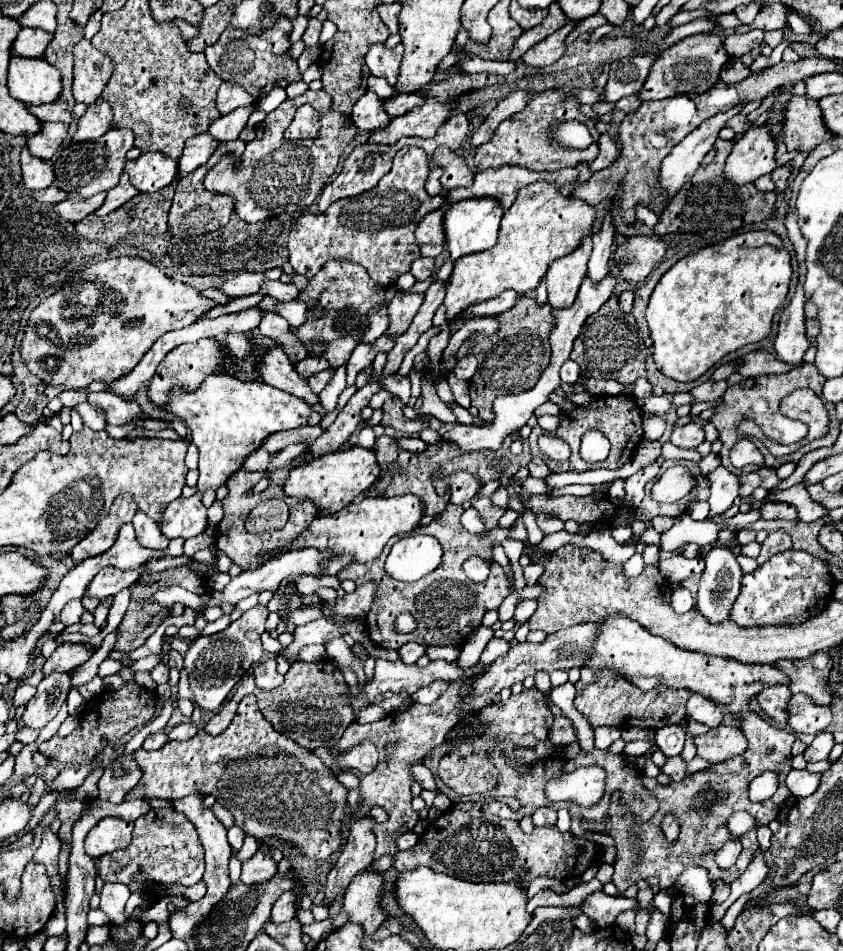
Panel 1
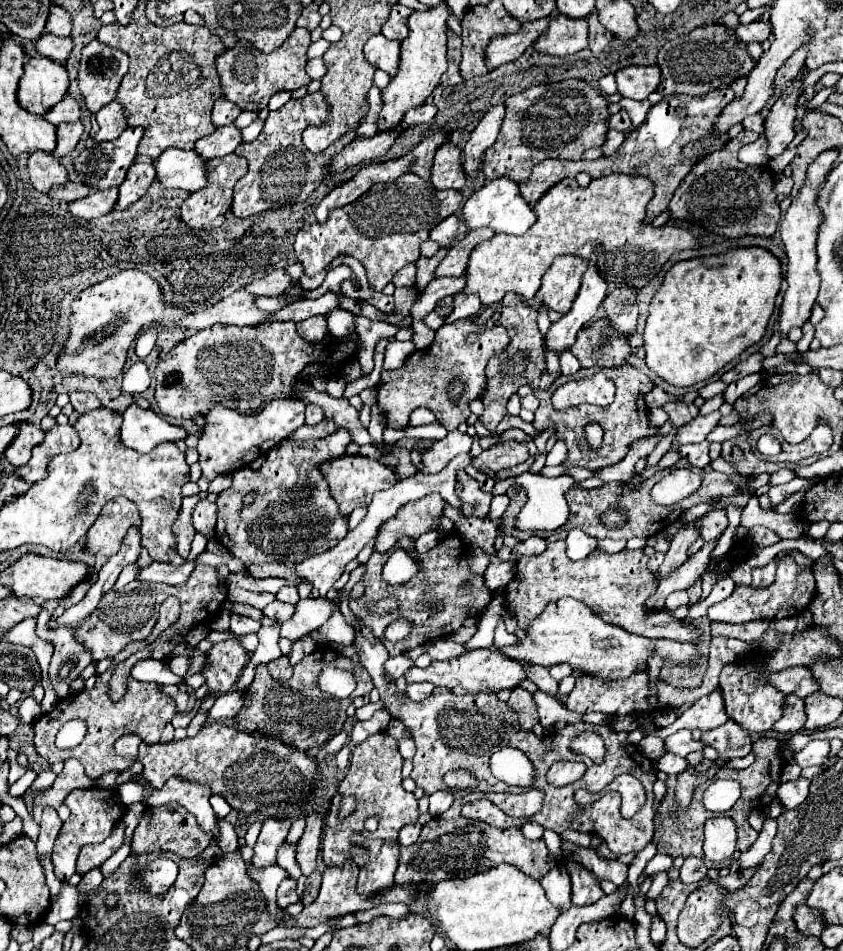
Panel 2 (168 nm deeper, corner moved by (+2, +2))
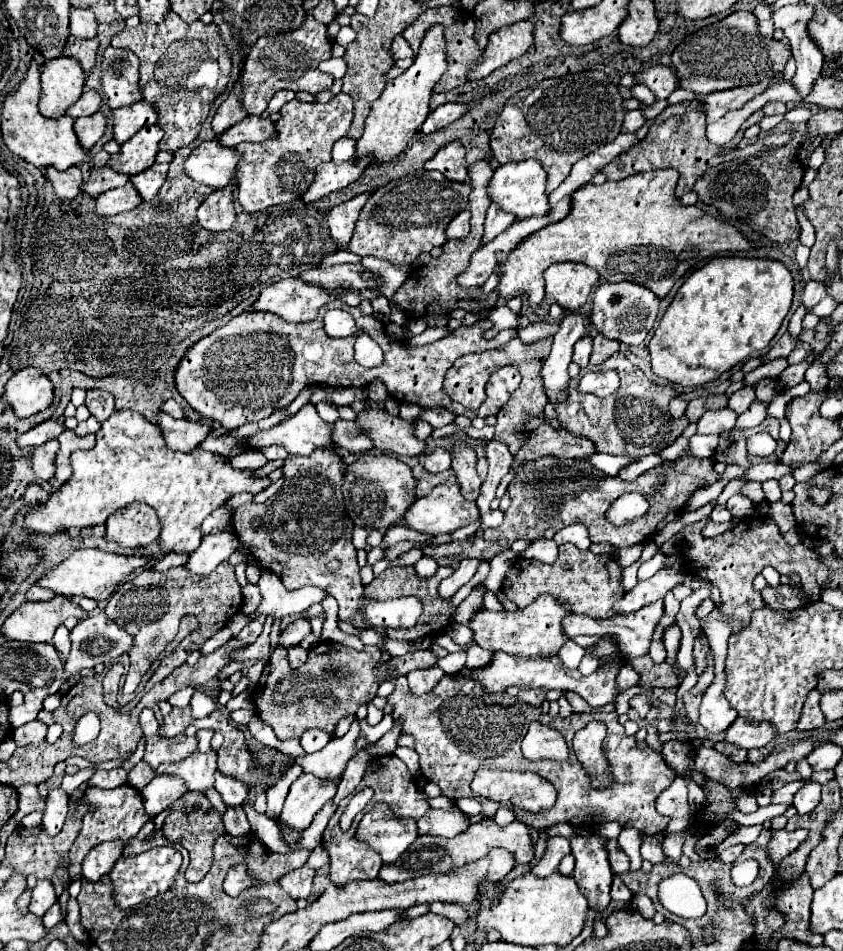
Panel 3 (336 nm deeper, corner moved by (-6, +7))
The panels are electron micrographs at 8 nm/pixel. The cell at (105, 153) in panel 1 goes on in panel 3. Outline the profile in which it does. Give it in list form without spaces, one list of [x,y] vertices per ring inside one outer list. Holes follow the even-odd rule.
[[[153,124],[141,128],[133,138],[121,144],[117,154],[111,154],[107,166],[121,174],[137,174],[149,168],[155,162],[155,154],[159,152],[159,140],[163,138],[163,130]]]

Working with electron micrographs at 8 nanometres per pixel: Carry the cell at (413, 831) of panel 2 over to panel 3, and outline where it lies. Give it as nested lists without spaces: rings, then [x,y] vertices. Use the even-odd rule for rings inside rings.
[[[431,808],[423,818],[417,820],[419,834],[433,834],[433,836],[445,836],[445,838],[457,836],[467,826],[469,826],[469,822],[465,820],[465,816],[461,814],[459,808],[453,808],[449,812]]]

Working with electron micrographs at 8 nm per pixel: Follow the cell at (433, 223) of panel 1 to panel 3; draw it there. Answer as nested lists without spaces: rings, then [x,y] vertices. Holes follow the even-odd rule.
[[[463,210],[459,216],[455,216],[451,220],[451,224],[447,226],[447,238],[465,238],[469,234],[469,210]]]

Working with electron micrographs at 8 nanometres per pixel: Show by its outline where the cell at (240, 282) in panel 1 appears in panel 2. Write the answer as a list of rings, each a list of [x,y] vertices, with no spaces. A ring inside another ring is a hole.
[[[277,269],[271,275],[265,275],[263,279],[253,281],[251,285],[247,285],[245,289],[253,295],[267,295],[267,297],[277,297],[281,293],[285,293],[287,289],[293,287],[293,277],[289,277],[287,271]]]

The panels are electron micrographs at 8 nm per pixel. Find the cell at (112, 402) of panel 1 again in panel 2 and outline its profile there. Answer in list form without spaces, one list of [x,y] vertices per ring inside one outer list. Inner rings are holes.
[[[131,405],[123,413],[121,441],[139,453],[149,453],[159,443],[175,443],[187,437],[183,427],[169,423],[165,417],[157,415],[153,409],[141,409],[139,405]]]

